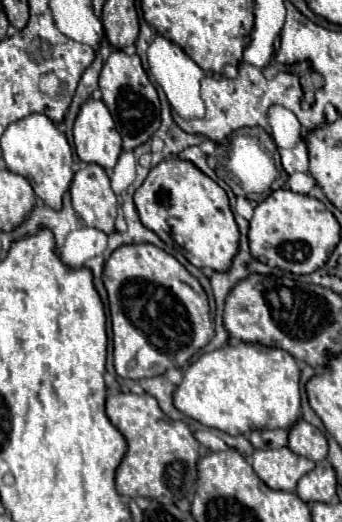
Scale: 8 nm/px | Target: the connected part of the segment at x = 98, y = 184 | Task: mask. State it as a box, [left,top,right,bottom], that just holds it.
[70,164,118,234]

